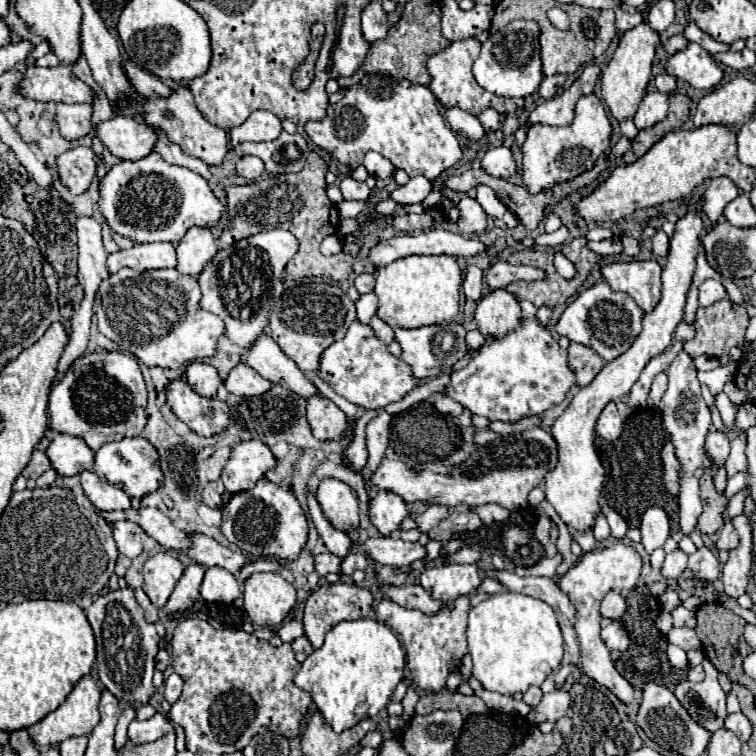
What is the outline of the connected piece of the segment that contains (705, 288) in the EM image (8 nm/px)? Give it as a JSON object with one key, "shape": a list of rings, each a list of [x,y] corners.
{"shape":[[[708,279],[708,281],[704,281],[704,283],[700,285],[700,295],[698,295],[700,305],[708,307],[708,305],[714,305],[716,301],[720,301],[720,299],[724,299],[724,297],[726,297],[726,289],[724,289],[724,285],[722,285],[720,281]]]}

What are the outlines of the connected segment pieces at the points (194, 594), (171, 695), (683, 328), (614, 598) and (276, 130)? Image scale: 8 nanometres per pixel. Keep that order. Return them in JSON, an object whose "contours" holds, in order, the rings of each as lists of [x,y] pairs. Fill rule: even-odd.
{"contours":[[[[190,563],[184,569],[184,575],[176,583],[176,587],[174,587],[174,591],[166,603],[166,609],[170,613],[186,611],[194,605],[194,601],[200,597],[200,583],[202,583],[204,571],[206,571],[206,567],[200,563]]],[[[172,673],[166,681],[164,681],[164,699],[168,703],[176,703],[180,693],[182,693],[182,687],[184,687],[184,679],[178,675],[178,673]]],[[[680,323],[678,327],[676,327],[676,335],[674,335],[674,339],[676,341],[683,341],[685,343],[687,341],[692,340],[695,337],[695,328],[692,325],[688,325],[688,323]]],[[[610,591],[604,599],[602,599],[602,607],[600,607],[600,613],[602,617],[610,617],[610,619],[620,619],[622,613],[626,611],[626,601],[620,593],[616,591]]],[[[254,111],[242,125],[230,129],[234,145],[246,141],[274,141],[282,133],[282,121],[270,111]]]]}

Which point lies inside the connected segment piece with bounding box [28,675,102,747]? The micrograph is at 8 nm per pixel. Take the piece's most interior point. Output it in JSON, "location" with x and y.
{"location":[78,715]}

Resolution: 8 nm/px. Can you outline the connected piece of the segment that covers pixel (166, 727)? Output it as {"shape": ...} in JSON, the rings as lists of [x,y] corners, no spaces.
{"shape":[[[156,713],[152,719],[148,721],[138,721],[134,719],[130,725],[128,725],[128,741],[132,741],[134,745],[144,745],[144,743],[152,743],[156,741],[158,737],[162,737],[166,731],[172,731],[170,723],[160,715]]]}

